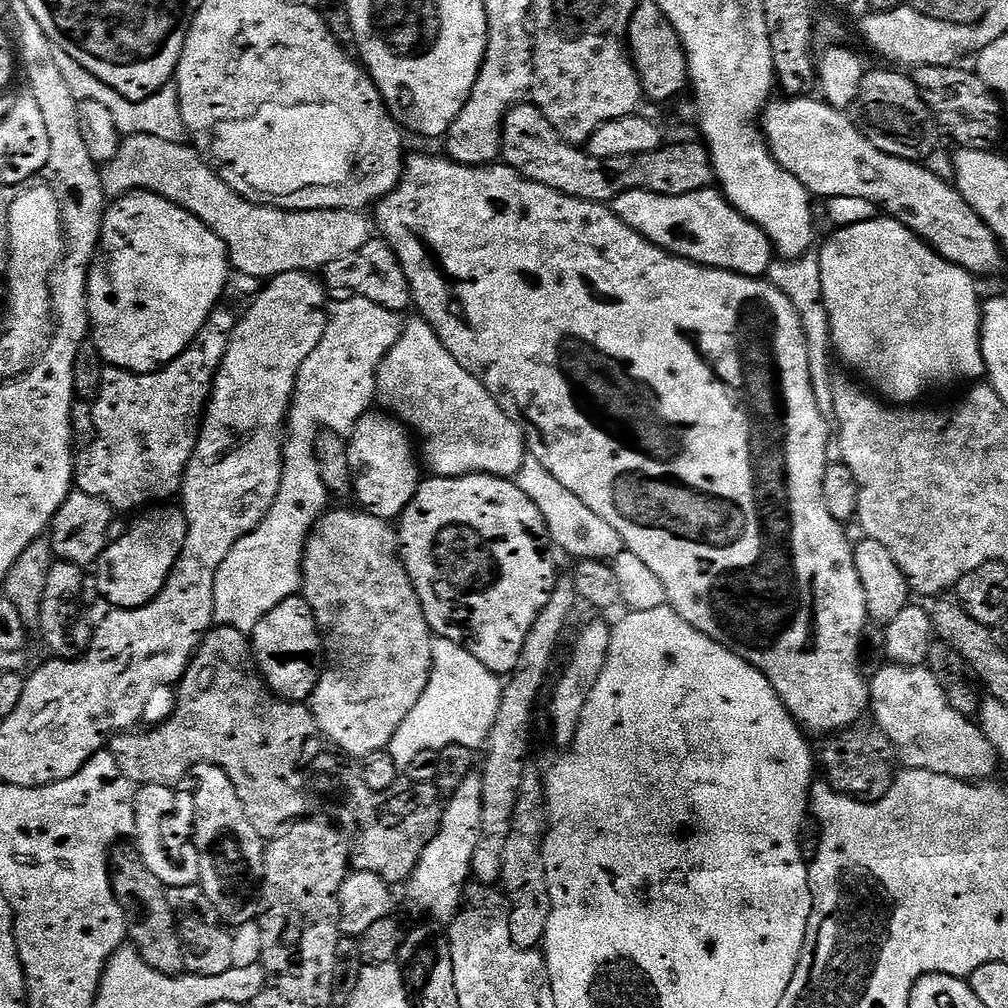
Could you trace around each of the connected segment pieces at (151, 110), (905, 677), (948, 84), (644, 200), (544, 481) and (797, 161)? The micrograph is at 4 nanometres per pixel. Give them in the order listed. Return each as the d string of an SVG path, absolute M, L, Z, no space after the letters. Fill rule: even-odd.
M55 47L52 52L58 70L61 71L62 78L65 79L66 86L70 89L71 96L78 102L99 100L101 104L107 106L119 135L150 136L175 144L185 141L186 133L181 116L180 96L174 88L161 89L144 101L128 100L113 88L106 86L100 79L94 78L89 71L86 71L80 63L76 62L74 58L70 57L70 54L66 54L61 48Z
M895 663L879 667L870 680L870 704L874 712L876 708L879 731L888 735L896 748L897 757L912 767L909 769L920 774L949 776L965 782L984 782L995 774L998 757L990 742L969 717L950 706L942 686L938 686L938 678L934 678L928 667L905 668Z
M917 68L914 79L928 109L945 133L968 150L992 150L1004 136L1004 108L999 96L980 79L975 71L950 68Z
M637 190L617 196L610 207L623 224L640 233L649 244L657 244L664 251L682 260L691 260L701 268L717 268L735 276L764 278L774 267L774 249L768 235L715 191L659 196Z
M536 466L533 469L532 476L523 477L522 487L524 493L532 497L534 506L538 506L538 510L544 515L551 543L554 542L562 551L577 556L576 560L580 562L611 562L618 554L625 552L622 538L618 530L614 530L614 526L609 526L603 518L598 518L598 514L594 514L594 510L590 510L590 506L586 506L582 498L578 498L578 494L570 494L570 490L566 490L566 486L562 486L562 482L555 480L545 468Z
M792 98L781 104L773 103L762 118L762 132L766 137L769 152L780 163L782 168L794 174L802 186L806 186L813 197L824 196L828 200L834 198L866 198L866 202L874 202L877 209L884 208L889 217L905 224L911 232L915 232L925 244L929 244L942 258L959 268L975 274L977 277L992 276L1004 268L1005 249L1000 247L996 236L978 218L978 214L961 198L951 183L948 184L940 176L935 176L928 166L921 166L914 160L903 160L897 156L886 154L874 146L859 127L852 125L850 115L845 114L823 99Z

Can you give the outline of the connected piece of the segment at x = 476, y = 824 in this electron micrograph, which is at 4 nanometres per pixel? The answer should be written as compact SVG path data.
M468 774L462 780L456 792L451 793L452 800L443 805L444 819L440 821L440 830L426 846L418 866L412 871L406 889L412 900L424 912L429 912L436 920L451 922L456 919L462 907L465 895L464 883L470 880L474 850L478 850L480 831L482 830L482 808L484 806L482 784L483 775Z

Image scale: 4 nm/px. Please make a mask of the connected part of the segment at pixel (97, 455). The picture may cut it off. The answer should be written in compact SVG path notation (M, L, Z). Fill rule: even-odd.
M224 306L217 307L192 347L163 370L151 374L137 374L125 372L123 368L104 368L100 379L100 392L91 405L96 437L93 438L84 461L81 464L79 461L74 468L74 484L79 491L105 500L117 513L132 512L135 508L144 510L148 508L147 504L160 506L171 501L168 500L171 496L181 495L184 472L188 469L188 463L196 449L196 438L200 434L206 405L212 395L212 381L216 379L224 356L228 353L228 344L233 338L237 323L237 317L232 317Z

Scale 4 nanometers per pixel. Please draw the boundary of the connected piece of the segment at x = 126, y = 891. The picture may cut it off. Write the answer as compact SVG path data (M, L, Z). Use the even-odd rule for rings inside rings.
M137 851L128 854L117 853L111 865L112 888L118 898L133 900L140 907L144 920L133 923L130 928L130 940L138 949L144 960L154 970L164 972L167 976L178 976L185 971L182 942L176 922L176 913L168 901L168 892L163 883L146 868Z

